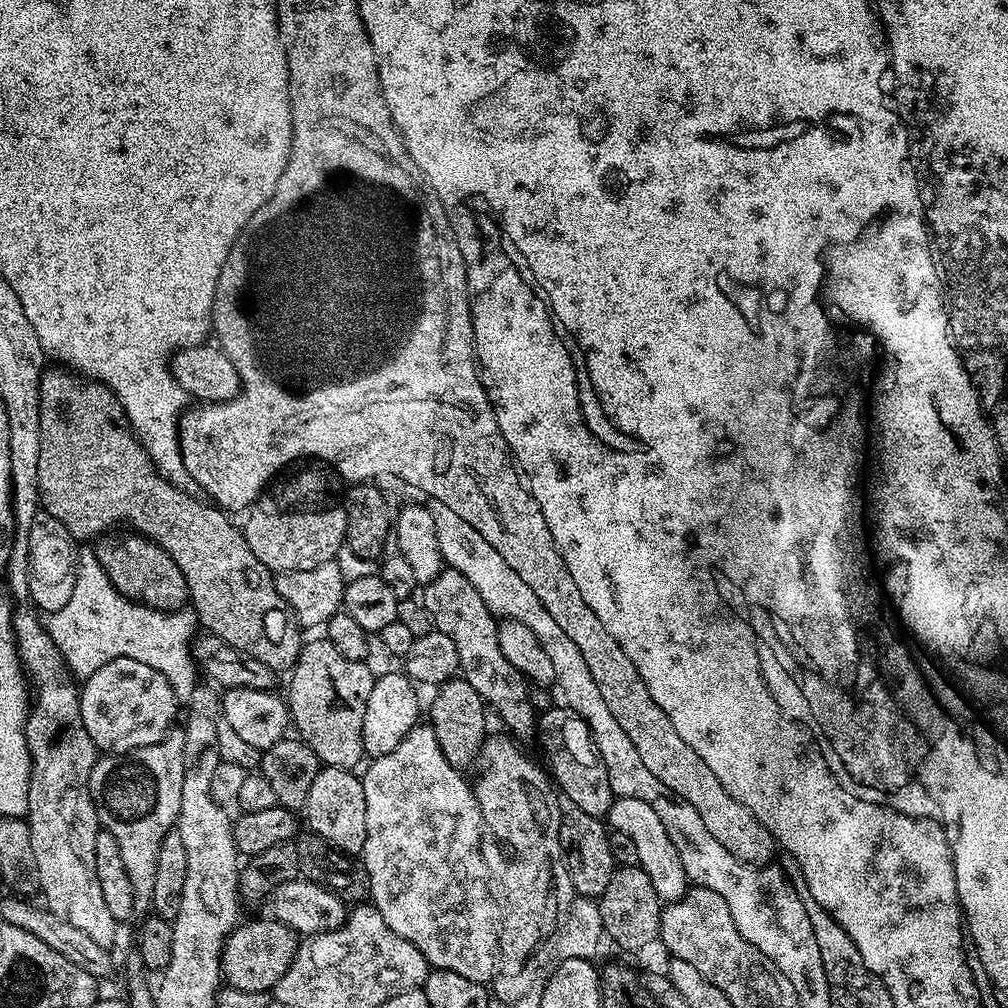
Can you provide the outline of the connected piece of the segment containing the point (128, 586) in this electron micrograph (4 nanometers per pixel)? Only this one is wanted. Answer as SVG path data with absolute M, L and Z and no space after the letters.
M116 534L101 535L95 541L94 551L102 570L106 570L112 585L125 598L135 600L136 603L144 604L148 608L155 608L158 612L174 612L183 609L189 603L188 587L186 586L186 578L182 578L182 570L178 570L174 558L170 558L170 554L166 554L166 550L162 550L156 541L149 540L148 537L139 534L128 534L132 536L112 535Z

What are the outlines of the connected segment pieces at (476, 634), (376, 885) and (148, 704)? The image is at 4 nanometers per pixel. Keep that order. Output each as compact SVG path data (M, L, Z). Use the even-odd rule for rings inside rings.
M445 567L430 583L423 585L422 603L432 619L435 631L446 634L450 642L454 642L454 650L458 650L460 663L459 675L484 699L485 705L500 715L507 731L517 741L535 741L538 736L538 708L532 705L532 696L528 693L529 681L510 662L506 662L506 654L502 654L502 646L498 646L497 617L482 602L482 594L474 590L466 574L458 574L458 570Z
M420 722L415 728L398 742L395 750L390 754L375 757L372 764L365 772L362 772L364 781L364 793L366 794L366 846L362 853L362 871L368 876L368 894L373 908L386 918L386 926L394 930L394 934L402 934L406 942L418 946L418 950L428 959L433 969L441 972L453 972L462 974L462 978L470 978L470 982L478 982L487 985L496 974L496 966L500 955L500 930L498 927L498 913L496 904L488 890L488 867L484 864L482 850L480 849L480 807L476 801L476 794L471 783L464 781L465 773L461 769L450 766L446 762L446 754L438 746L438 738L434 734L431 723Z
M114 658L114 662L106 662L106 666L94 670L83 684L79 689L82 722L97 753L123 754L142 746L154 746L162 742L173 727L174 690L170 682L166 682L166 678L146 662Z

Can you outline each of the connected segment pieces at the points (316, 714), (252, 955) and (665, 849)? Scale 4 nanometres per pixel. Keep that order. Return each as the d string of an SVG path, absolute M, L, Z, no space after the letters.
M327 638L312 640L300 649L300 657L290 670L292 676L288 680L286 703L291 727L296 728L295 735L314 750L321 765L330 768L355 769L359 760L365 759L364 743L362 742L362 718L366 718L366 698L370 698L370 690L374 672L367 668L365 661L351 661L344 658Z
M271 918L263 919L252 920L249 924L244 924L244 922L237 923L228 939L224 941L222 976L226 981L227 987L246 990L247 992L272 992L277 982L282 978L282 974L286 974L286 970L290 966L298 947L297 933L286 927L282 922Z
M615 797L608 811L606 824L609 829L626 834L638 846L637 865L646 870L646 874L650 874L650 882L654 882L654 890L660 895L661 901L683 900L690 881L682 866L682 858L678 858L678 849L674 847L674 842L670 842L670 834L666 834L662 818L658 818L658 813L647 802L642 802L642 798Z

